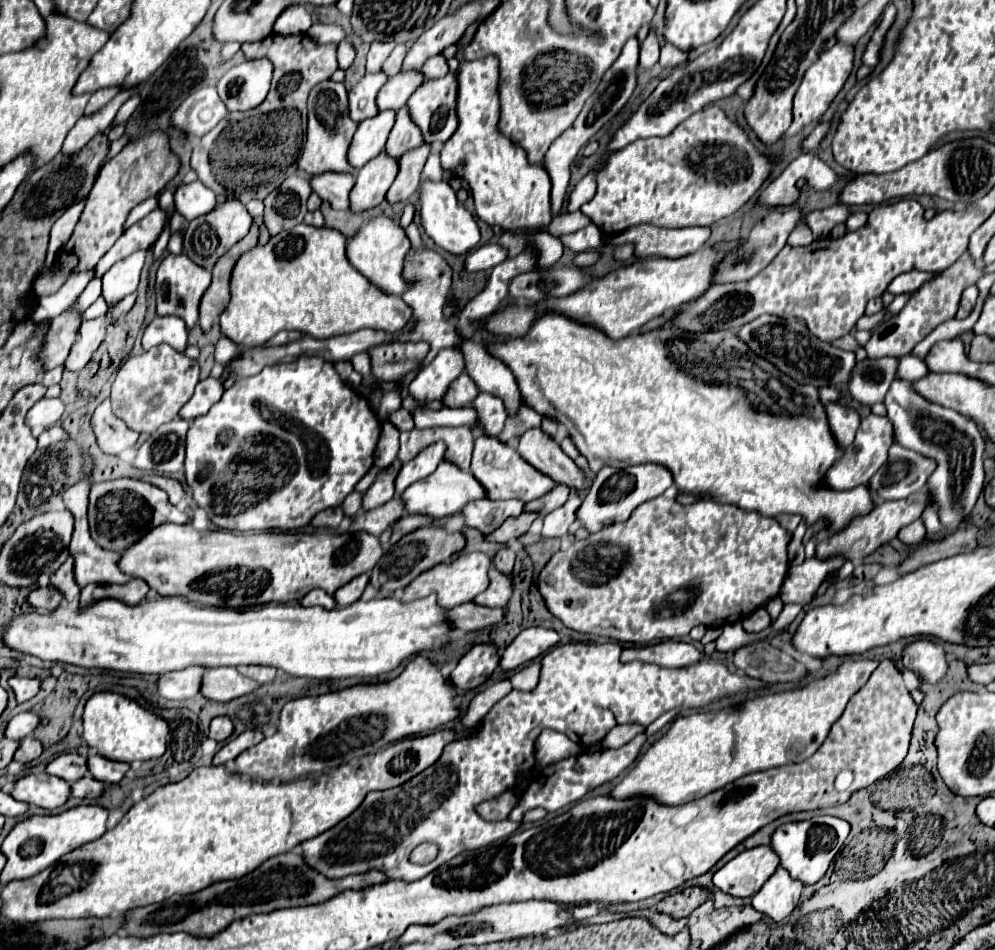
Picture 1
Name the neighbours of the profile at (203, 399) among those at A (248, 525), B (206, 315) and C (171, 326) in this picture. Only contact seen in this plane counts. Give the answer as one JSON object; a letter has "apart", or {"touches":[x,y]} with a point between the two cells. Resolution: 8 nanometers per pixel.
{"A":{"touches":[210,407]},"B":"apart","C":"apart"}

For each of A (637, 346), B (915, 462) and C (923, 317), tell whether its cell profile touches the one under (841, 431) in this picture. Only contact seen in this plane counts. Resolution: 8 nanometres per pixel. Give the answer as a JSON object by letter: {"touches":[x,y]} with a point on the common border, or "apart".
{"A":{"touches":[829,429]},"B":"apart","C":"apart"}

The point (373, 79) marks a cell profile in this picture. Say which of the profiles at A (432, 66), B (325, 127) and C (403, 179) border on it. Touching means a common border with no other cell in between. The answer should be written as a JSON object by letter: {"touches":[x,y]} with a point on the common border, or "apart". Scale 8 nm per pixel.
{"A":"apart","B":{"touches":[348,110]},"C":"apart"}

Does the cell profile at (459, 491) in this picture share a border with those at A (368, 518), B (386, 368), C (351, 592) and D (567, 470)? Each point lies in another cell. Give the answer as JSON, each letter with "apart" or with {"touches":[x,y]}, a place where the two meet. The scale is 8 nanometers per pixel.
{"A":{"touches":[404,503]},"B":"apart","C":"apart","D":"apart"}

